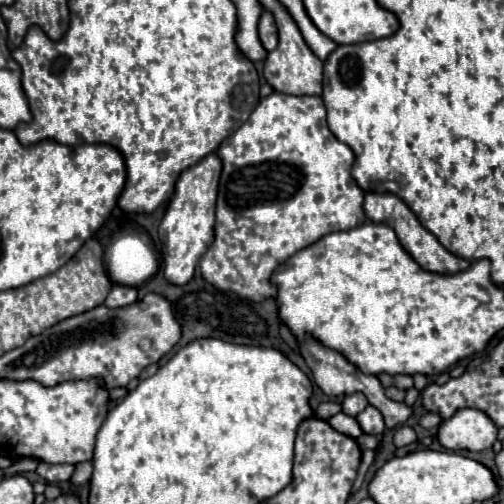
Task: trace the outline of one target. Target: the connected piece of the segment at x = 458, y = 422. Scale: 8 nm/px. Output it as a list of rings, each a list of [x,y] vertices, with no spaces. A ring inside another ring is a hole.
[[[459,409],[439,425],[437,441],[453,451],[483,451],[497,439],[497,427],[479,409]]]

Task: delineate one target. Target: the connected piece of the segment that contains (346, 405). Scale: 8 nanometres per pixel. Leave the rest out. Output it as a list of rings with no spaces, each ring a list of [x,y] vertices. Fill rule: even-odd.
[[[353,393],[353,395],[347,395],[345,401],[343,401],[343,413],[355,417],[357,413],[361,413],[365,407],[369,405],[367,397],[363,393]]]

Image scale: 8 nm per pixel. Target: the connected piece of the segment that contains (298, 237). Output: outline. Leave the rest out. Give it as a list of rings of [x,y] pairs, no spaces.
[[[271,93],[259,101],[239,131],[219,145],[217,153],[223,159],[223,175],[217,197],[215,239],[199,261],[203,277],[217,289],[237,293],[249,301],[275,297],[275,287],[269,283],[269,275],[285,259],[317,243],[331,231],[353,229],[367,219],[363,209],[365,193],[351,175],[355,153],[345,143],[339,143],[329,131],[321,97]]]

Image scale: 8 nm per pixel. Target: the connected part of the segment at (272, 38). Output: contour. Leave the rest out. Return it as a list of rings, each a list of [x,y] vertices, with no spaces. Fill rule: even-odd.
[[[263,11],[259,19],[259,39],[267,51],[273,51],[277,47],[277,25],[273,13],[269,11]]]

